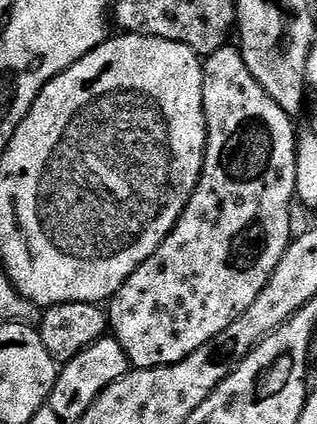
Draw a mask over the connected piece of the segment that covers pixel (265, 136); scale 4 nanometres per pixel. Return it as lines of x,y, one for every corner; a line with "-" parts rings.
226,44
218,52
207,55
203,59
202,65
204,68
204,115
206,116
208,139
206,140
206,152
204,153
204,167
200,173
196,190
190,196
182,216
177,220
176,227
169,232
166,240
162,240
162,244
156,249
154,256
146,259
124,281
120,291
110,300
111,333
122,349
125,350
129,367
138,370
153,370
159,366
178,364
182,360
186,360
186,356
198,352
198,348
202,348
207,342
214,340
218,336
218,332
230,328
230,324
234,324
234,320
238,320
238,316
242,316
242,312
246,312
250,308
250,304
254,304
254,300
258,300
262,288
266,288
274,268
278,268
278,260
282,260
288,243
294,237
294,229
292,230
292,202
294,206
294,199
296,198
296,143
298,141
298,130
297,127
292,127
292,122
294,122
293,115
288,114
281,108
264,91
262,84
258,84
258,80
254,80
250,68
246,68
244,58
235,45

